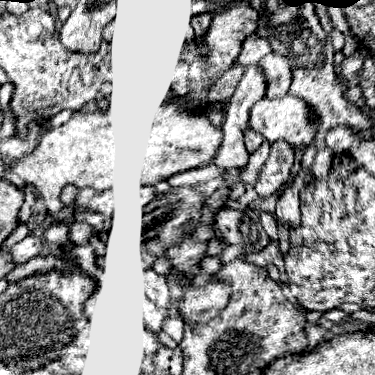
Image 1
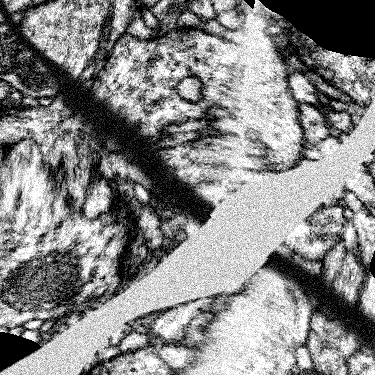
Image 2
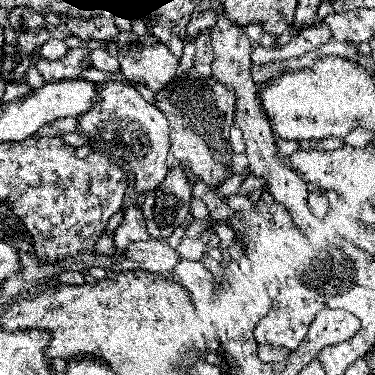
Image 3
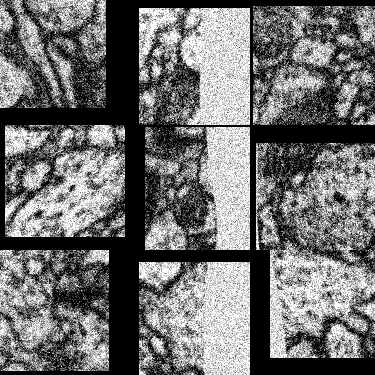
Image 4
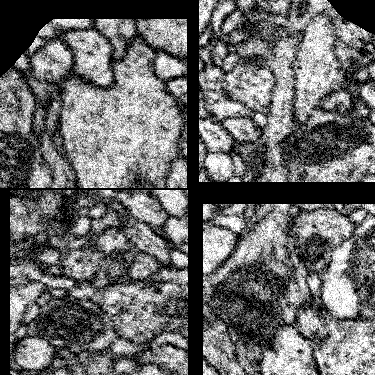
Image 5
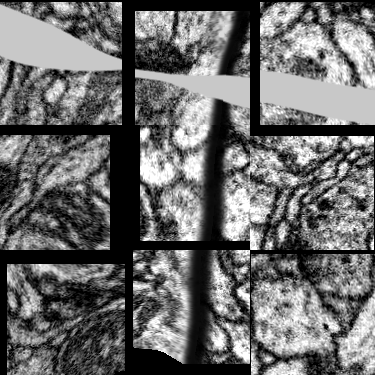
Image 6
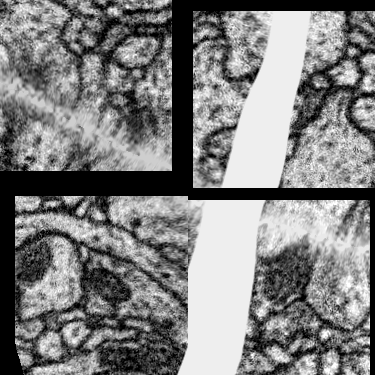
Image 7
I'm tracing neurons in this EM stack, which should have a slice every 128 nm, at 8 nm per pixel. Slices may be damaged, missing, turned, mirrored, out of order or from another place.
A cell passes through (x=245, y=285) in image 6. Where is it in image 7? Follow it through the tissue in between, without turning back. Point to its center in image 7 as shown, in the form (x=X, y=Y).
(x=346, y=74)

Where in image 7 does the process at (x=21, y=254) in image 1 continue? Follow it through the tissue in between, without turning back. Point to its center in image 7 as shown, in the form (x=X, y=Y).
(x=202, y=97)

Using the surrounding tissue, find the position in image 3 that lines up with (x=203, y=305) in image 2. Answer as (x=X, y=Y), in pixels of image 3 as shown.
(x=282, y=156)

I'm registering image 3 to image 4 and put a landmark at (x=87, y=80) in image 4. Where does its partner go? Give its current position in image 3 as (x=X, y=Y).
(x=244, y=98)

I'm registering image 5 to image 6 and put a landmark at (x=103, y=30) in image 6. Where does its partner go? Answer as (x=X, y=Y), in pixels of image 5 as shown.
(x=237, y=356)

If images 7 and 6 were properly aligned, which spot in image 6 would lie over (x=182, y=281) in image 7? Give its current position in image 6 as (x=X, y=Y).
(x=84, y=155)

